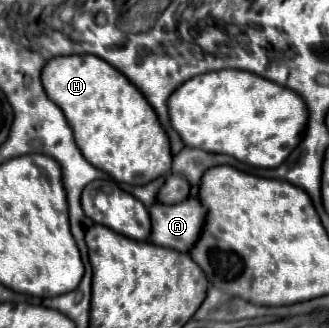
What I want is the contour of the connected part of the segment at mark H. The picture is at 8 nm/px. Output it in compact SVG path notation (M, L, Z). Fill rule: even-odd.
M58 56L52 58L42 68L42 84L48 94L48 98L58 104L58 108L64 112L70 128L74 130L74 140L82 152L82 156L96 166L98 170L110 174L116 182L126 184L148 184L158 176L170 174L172 154L170 144L164 128L160 126L152 106L146 102L146 98L140 94L140 90L114 66L104 62L98 56Z

